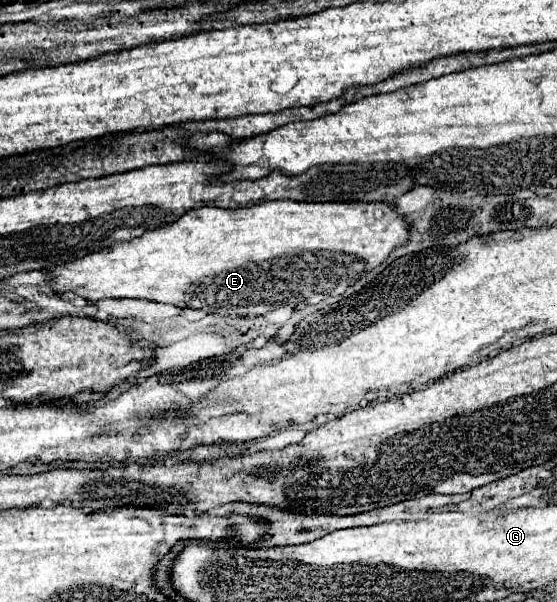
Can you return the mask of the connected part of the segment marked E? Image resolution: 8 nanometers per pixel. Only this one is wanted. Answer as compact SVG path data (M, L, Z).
M263 201L239 209L201 207L129 243L123 241L65 265L53 265L47 273L53 293L73 291L89 303L101 299L147 299L241 317L243 313L269 313L283 305L317 305L327 297L343 295L361 273L381 265L395 247L407 243L407 237L405 217L397 215L389 203Z

